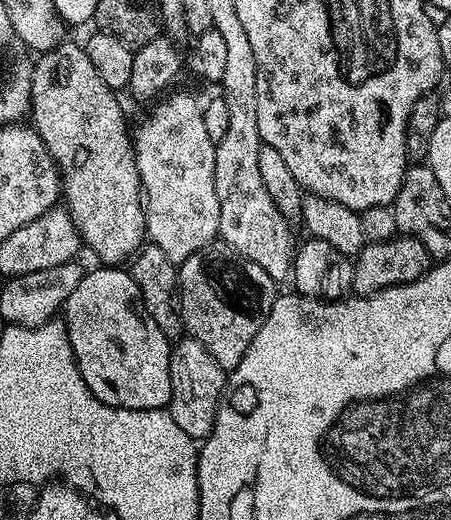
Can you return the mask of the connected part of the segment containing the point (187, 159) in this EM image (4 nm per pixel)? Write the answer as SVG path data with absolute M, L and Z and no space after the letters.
M169 95L157 104L159 107L147 117L146 124L139 129L138 135L136 131L134 153L138 161L138 176L142 182L149 242L164 249L164 257L180 265L188 257L192 257L196 249L219 238L220 201L216 201L216 145L212 137L208 137L204 126L203 104L197 103L190 95Z

